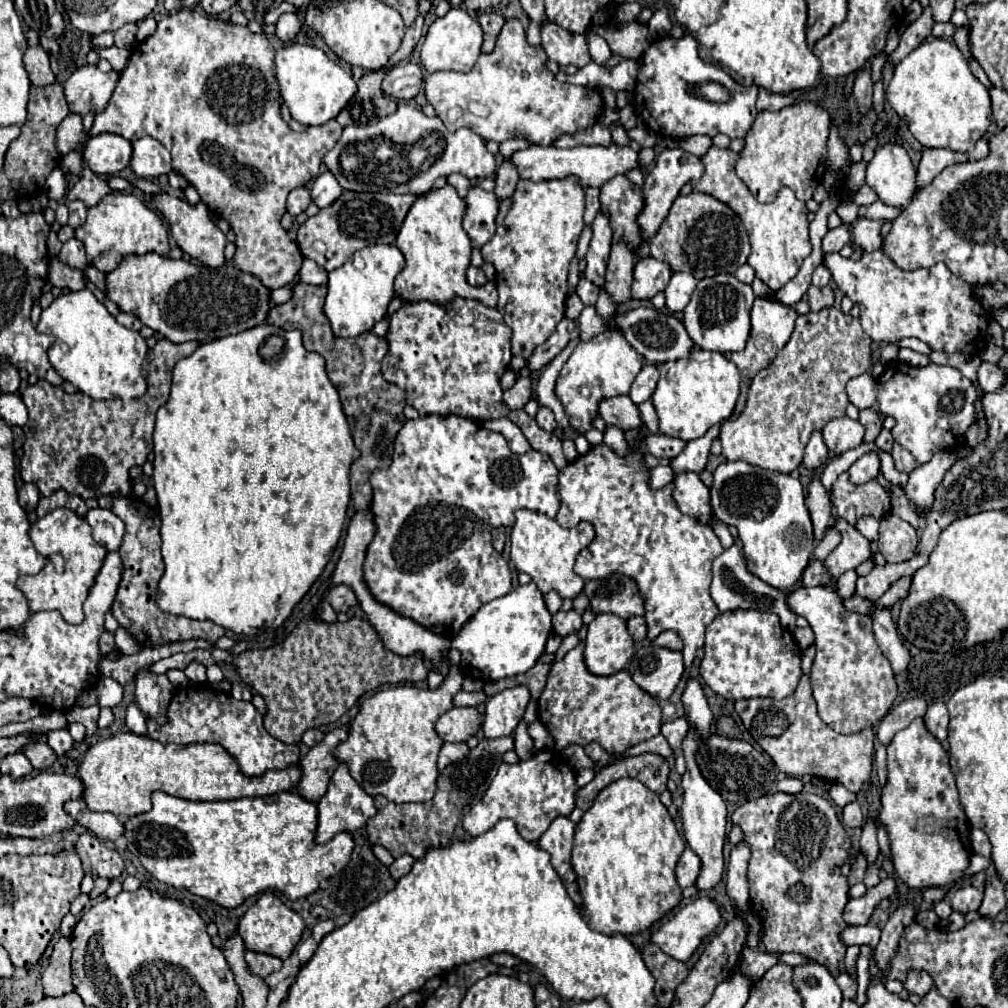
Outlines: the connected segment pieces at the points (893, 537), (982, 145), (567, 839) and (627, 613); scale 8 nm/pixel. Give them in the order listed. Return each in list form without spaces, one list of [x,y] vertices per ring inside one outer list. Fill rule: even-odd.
[[[889,514],[881,520],[879,528],[879,552],[887,562],[905,562],[915,554],[917,534],[901,518]]]
[[[981,138],[981,140],[977,140],[977,144],[971,150],[971,154],[967,154],[967,160],[981,160],[987,154],[989,154],[989,142],[985,138]]]
[[[559,816],[551,822],[547,832],[537,842],[539,848],[551,854],[551,864],[565,884],[571,884],[575,880],[575,872],[571,868],[571,848],[573,848],[575,828],[577,822],[573,822],[569,816]]]
[[[611,574],[603,580],[585,582],[585,594],[591,602],[595,614],[617,614],[627,620],[631,616],[643,616],[643,600],[631,578],[621,574]]]

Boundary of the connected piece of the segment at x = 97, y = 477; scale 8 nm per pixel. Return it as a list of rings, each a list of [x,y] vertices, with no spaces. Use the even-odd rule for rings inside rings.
[[[159,340],[143,360],[143,374],[147,376],[149,390],[145,396],[121,402],[105,400],[95,402],[81,392],[67,394],[59,386],[39,380],[27,386],[21,394],[27,410],[29,422],[23,426],[25,444],[19,472],[23,482],[33,482],[39,486],[41,496],[63,488],[71,496],[101,498],[105,494],[131,494],[129,470],[131,466],[143,466],[149,452],[153,450],[153,426],[155,414],[169,400],[171,390],[171,368],[191,352],[199,348],[199,342],[173,344],[169,340]]]

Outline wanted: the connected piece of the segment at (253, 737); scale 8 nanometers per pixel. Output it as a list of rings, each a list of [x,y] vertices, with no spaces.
[[[189,684],[175,690],[173,700],[167,708],[167,722],[157,726],[149,716],[147,720],[147,738],[159,740],[161,744],[221,744],[239,764],[239,770],[247,778],[259,778],[269,770],[283,770],[299,762],[299,746],[285,744],[273,738],[259,720],[259,712],[251,702],[235,700],[229,692],[217,690],[211,684]]]

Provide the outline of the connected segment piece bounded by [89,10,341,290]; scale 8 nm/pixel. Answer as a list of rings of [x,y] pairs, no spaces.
[[[179,10],[177,14],[169,14],[165,16],[159,24],[157,24],[157,30],[153,36],[149,36],[147,40],[143,40],[131,54],[125,70],[119,74],[119,82],[117,82],[117,88],[107,104],[107,108],[95,116],[95,122],[93,122],[93,128],[91,128],[91,136],[97,136],[97,134],[103,134],[103,132],[111,132],[111,134],[119,134],[123,136],[125,140],[129,142],[135,142],[143,136],[151,136],[151,138],[157,138],[169,152],[171,152],[171,158],[173,158],[173,170],[177,174],[181,174],[201,196],[201,200],[207,204],[207,208],[219,216],[219,218],[225,218],[229,222],[229,226],[235,230],[237,234],[237,252],[235,252],[235,258],[233,258],[233,264],[259,278],[263,282],[263,286],[267,290],[275,290],[275,288],[283,288],[287,284],[293,282],[293,278],[297,276],[299,268],[301,268],[301,262],[303,262],[303,254],[299,252],[299,246],[287,236],[287,232],[281,228],[279,220],[281,216],[285,214],[285,200],[287,200],[287,194],[293,190],[293,188],[299,188],[299,186],[307,186],[311,180],[317,178],[319,174],[319,166],[321,166],[321,158],[325,156],[325,152],[329,152],[339,136],[341,136],[341,124],[337,120],[329,120],[325,126],[309,126],[305,132],[293,132],[287,122],[281,118],[279,114],[279,86],[277,86],[277,78],[275,78],[275,48],[271,46],[271,42],[267,40],[265,34],[253,34],[247,30],[247,26],[233,26],[229,22],[223,22],[219,18],[213,18],[213,16],[207,16],[207,14],[199,14],[195,10]]]

